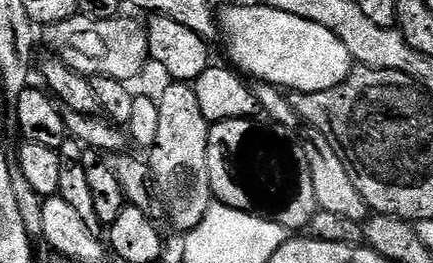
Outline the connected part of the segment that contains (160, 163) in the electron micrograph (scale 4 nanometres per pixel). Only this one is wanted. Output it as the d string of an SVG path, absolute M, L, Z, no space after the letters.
M173 81L159 95L159 134L155 145L148 148L149 178L158 199L165 206L165 218L181 230L193 231L207 217L207 209L215 202L211 189L211 177L207 173L207 137L211 124L199 109L199 97L195 97L188 83Z

